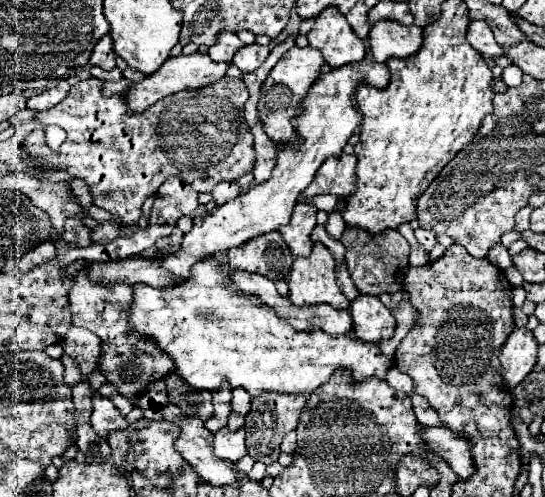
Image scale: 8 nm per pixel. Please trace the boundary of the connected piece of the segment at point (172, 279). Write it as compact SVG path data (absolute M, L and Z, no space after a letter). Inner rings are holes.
M370 56L364 58L358 64L346 64L338 70L330 70L328 74L322 74L318 82L310 88L310 94L306 96L304 110L300 118L294 118L294 126L298 128L298 134L304 138L304 144L298 152L292 152L286 146L278 148L278 162L274 168L274 174L268 182L252 186L246 194L228 200L224 206L216 206L214 210L206 212L204 216L198 216L194 220L194 228L184 234L180 246L176 252L162 252L158 250L156 258L148 258L144 254L134 254L128 258L118 258L110 262L92 262L86 270L88 278L92 282L98 282L100 286L114 288L116 284L148 284L154 288L164 286L178 286L180 282L188 280L192 264L198 260L204 260L208 256L216 256L220 252L226 252L230 248L240 248L248 240L278 230L290 220L290 214L298 202L298 196L308 188L312 178L316 176L318 168L328 156L342 154L342 148L346 146L348 138L354 134L356 126L360 126L362 112L358 104L354 102L356 88L360 84L374 86L374 88L386 88L390 82L390 70L386 64L380 64L372 60Z

